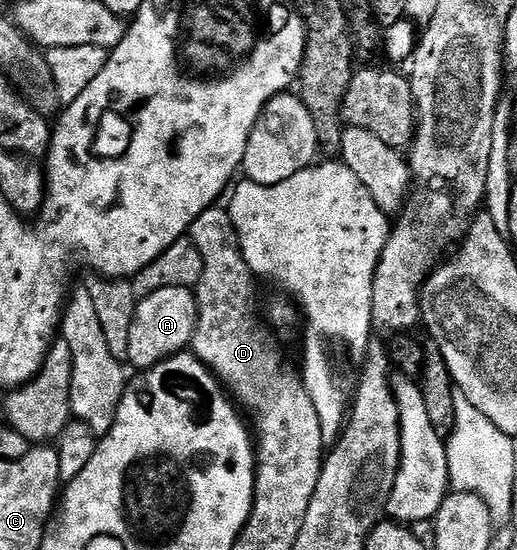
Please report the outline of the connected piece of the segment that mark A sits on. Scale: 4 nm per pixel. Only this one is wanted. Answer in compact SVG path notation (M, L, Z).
M187 287L158 289L158 293L150 293L145 299L139 300L136 304L134 321L130 325L130 349L127 362L140 367L136 369L151 369L157 367L163 359L170 359L174 355L181 354L191 344L192 334L196 331L197 314L196 296Z

